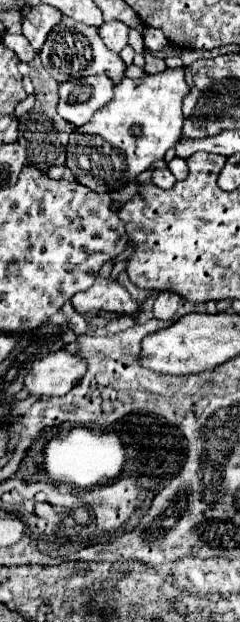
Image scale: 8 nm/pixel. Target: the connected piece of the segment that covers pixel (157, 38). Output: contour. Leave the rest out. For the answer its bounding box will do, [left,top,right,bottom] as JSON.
[145,28,161,52]

